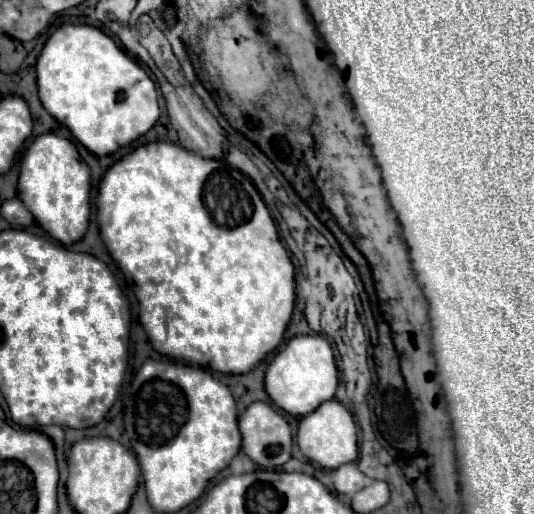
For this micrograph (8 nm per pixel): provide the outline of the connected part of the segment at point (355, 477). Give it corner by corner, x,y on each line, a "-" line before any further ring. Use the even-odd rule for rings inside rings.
355,462
343,464
337,470
333,470
331,480
333,480
333,486
339,494
355,494
369,484
369,478
357,468

